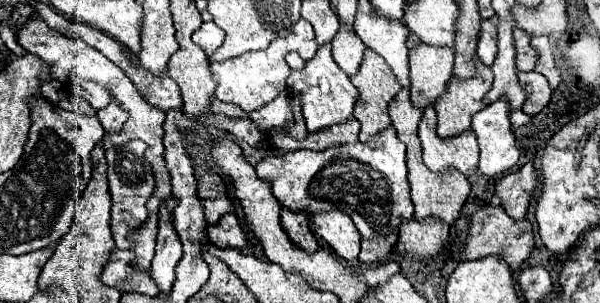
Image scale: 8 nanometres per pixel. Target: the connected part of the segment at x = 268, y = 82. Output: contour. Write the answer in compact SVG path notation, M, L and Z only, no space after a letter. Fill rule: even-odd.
M300 19L296 27L290 31L290 35L272 41L272 45L264 51L252 51L244 53L238 59L226 59L222 63L210 63L210 71L216 81L214 95L226 103L232 103L240 107L244 113L258 111L264 103L272 101L276 93L286 89L286 77L288 77L288 63L284 61L284 55L290 51L298 51L302 59L310 59L318 49L318 43L314 39L314 29L308 25L308 21Z

